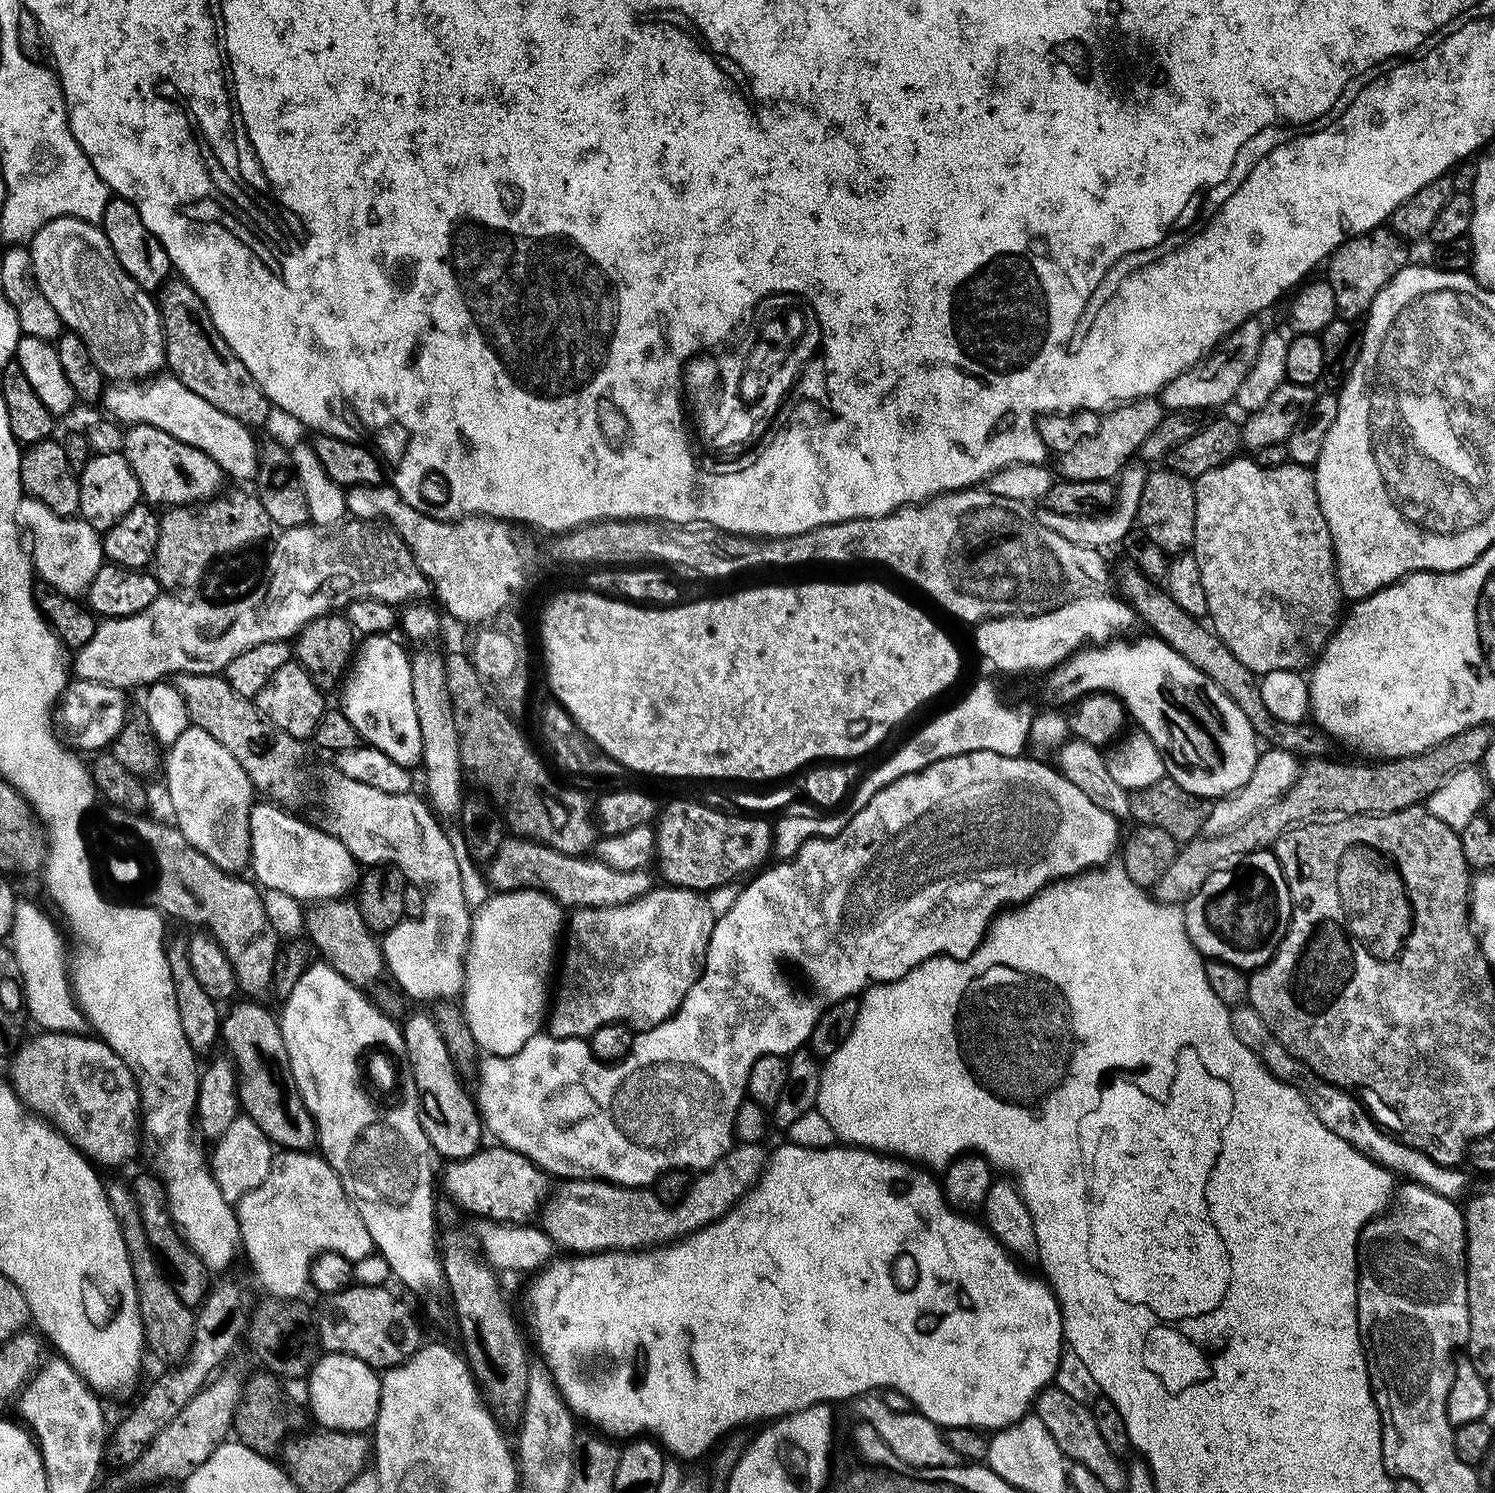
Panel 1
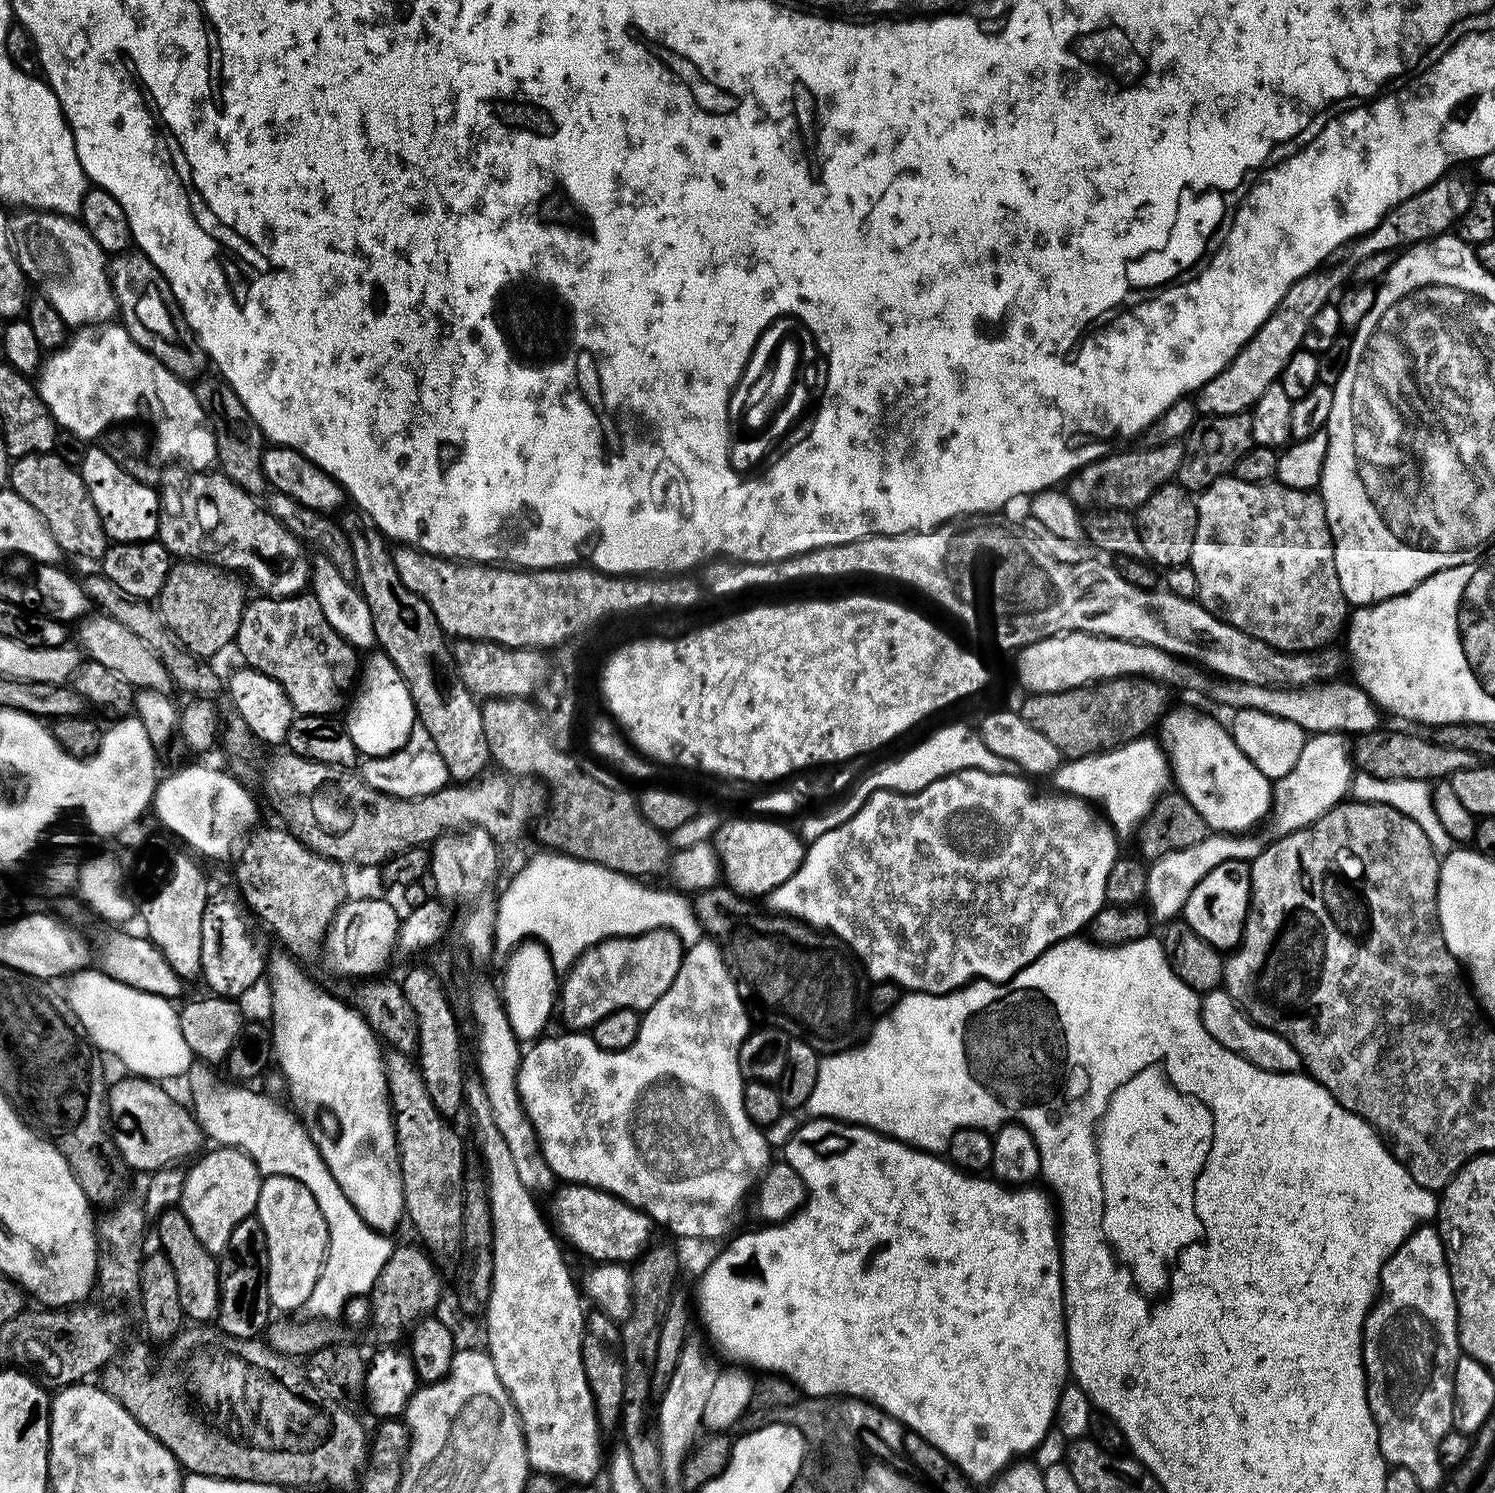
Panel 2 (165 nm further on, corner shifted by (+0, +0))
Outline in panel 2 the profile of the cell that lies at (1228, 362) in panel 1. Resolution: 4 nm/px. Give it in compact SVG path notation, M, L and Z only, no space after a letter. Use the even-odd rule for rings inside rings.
M1452 170L1439 176L1429 188L1391 208L1380 219L1378 226L1351 241L1352 253L1349 256L1341 255L1339 257L1341 260L1333 268L1324 266L1298 278L1298 282L1290 286L1282 302L1278 302L1270 318L1262 322L1262 326L1245 342L1238 355L1195 393L1197 413L1200 416L1217 416L1251 410L1258 402L1258 398L1266 394L1266 386L1279 381L1282 370L1286 370L1286 362L1290 362L1290 358L1294 358L1294 354L1303 349L1310 321L1318 315L1318 310L1322 310L1324 304L1329 303L1351 281L1352 271L1362 258L1369 258L1372 254L1380 254L1382 251L1395 253L1397 250L1407 250L1414 244L1447 233L1456 225L1462 214L1466 214L1474 191L1473 181L1468 181L1458 173L1459 171Z

